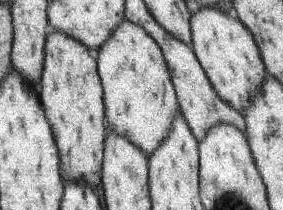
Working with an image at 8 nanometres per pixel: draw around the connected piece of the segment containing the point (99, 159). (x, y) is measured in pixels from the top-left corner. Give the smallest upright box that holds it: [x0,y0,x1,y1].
[38,29,106,189]

